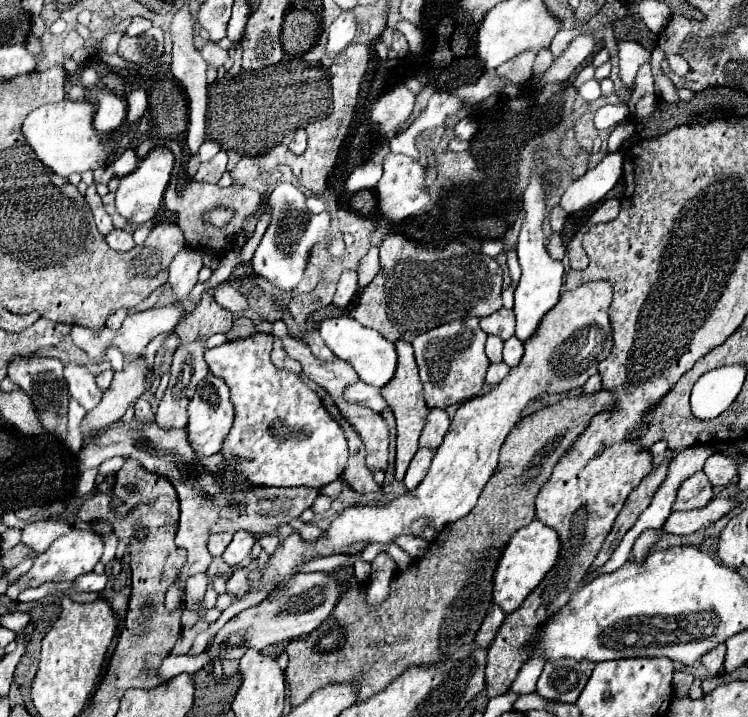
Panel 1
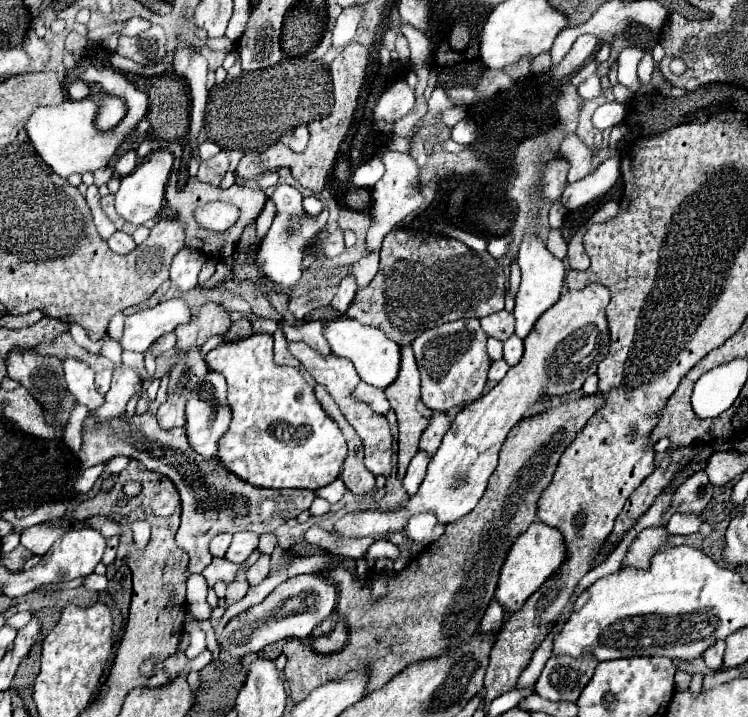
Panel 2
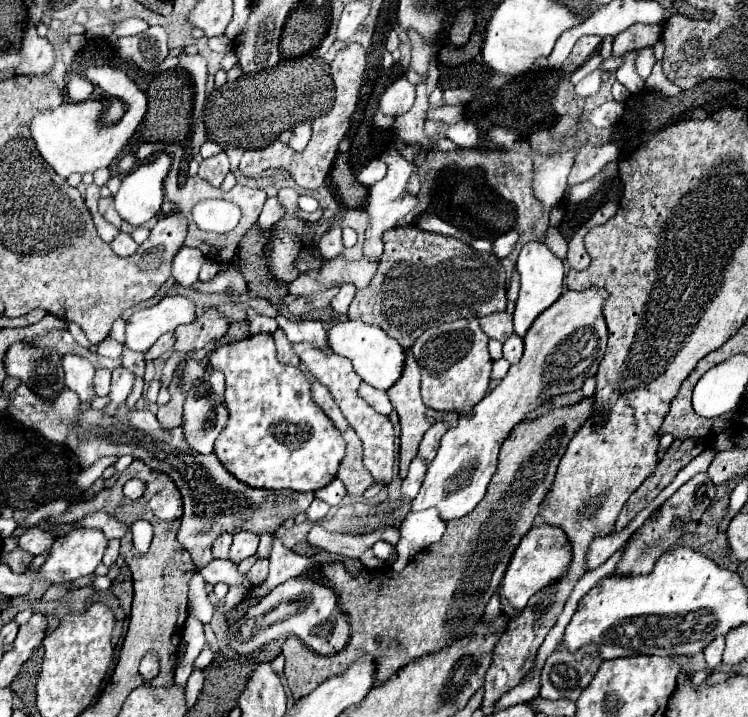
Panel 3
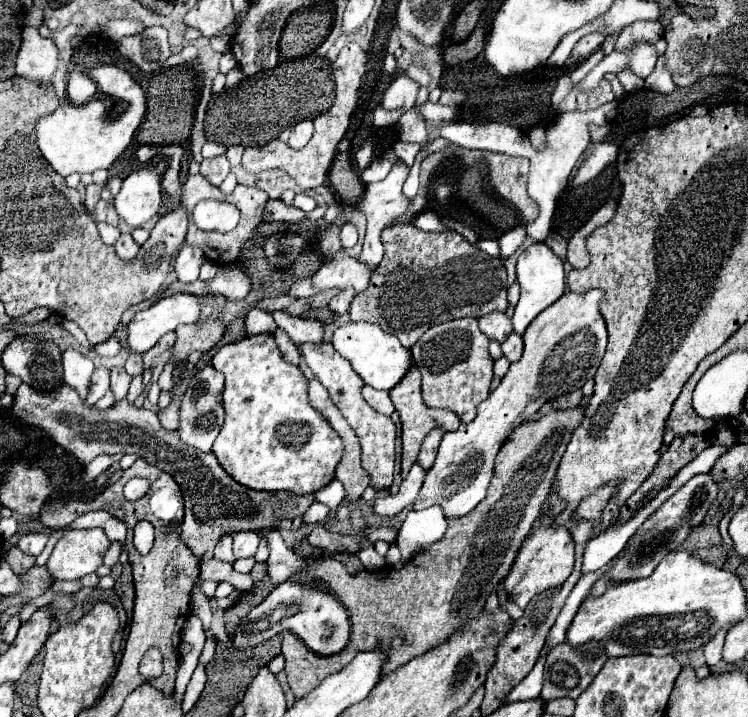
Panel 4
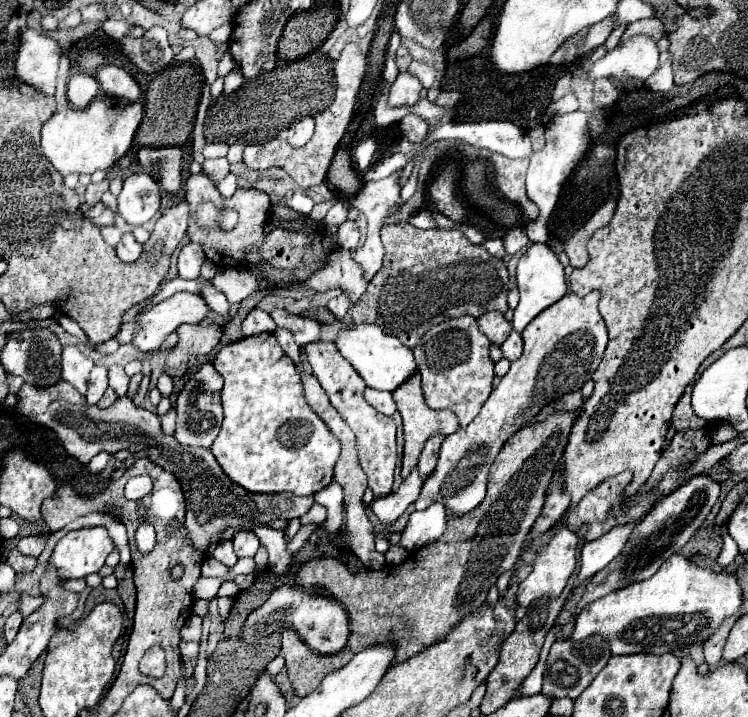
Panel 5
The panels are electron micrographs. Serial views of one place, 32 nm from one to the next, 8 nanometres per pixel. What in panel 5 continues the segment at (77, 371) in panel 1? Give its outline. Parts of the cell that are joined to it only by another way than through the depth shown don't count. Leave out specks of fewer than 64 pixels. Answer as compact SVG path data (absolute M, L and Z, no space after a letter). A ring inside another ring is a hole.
M68 344L62 348L62 378L68 380L80 394L86 394L88 374L94 362L78 346Z

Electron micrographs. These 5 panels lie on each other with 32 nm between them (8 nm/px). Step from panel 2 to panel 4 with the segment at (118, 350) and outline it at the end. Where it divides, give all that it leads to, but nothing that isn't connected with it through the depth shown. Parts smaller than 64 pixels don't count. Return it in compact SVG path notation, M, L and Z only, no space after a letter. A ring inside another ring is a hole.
M110 337L108 340L103 343L97 344L95 346L95 351L98 354L102 354L105 356L114 356L118 354L121 350L122 346L120 342L115 337Z

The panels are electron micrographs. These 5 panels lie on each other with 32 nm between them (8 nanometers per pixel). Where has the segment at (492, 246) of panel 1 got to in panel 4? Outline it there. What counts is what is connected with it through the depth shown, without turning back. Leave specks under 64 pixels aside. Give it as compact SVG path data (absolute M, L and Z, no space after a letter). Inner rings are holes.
M521 226L511 229L504 233L502 237L498 239L500 246L500 257L507 258L512 255L519 247L524 244L526 239L526 230Z

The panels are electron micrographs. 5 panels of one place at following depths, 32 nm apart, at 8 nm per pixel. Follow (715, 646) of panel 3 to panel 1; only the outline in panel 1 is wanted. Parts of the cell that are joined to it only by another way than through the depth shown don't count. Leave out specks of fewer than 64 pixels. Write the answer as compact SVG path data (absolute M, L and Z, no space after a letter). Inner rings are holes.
M718 644L716 648L712 648L710 652L706 652L706 654L702 656L702 662L704 662L706 670L708 670L712 676L716 676L716 674L722 672L724 654L726 654L726 646L724 646L724 644Z

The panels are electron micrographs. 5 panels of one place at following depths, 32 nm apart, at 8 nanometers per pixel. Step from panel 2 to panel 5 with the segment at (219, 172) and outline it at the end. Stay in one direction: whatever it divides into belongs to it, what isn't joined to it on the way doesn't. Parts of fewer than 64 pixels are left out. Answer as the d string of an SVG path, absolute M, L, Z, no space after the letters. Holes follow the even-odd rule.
M216 158L216 160L206 160L204 162L204 166L202 166L204 170L204 174L208 174L210 176L210 180L214 182L214 184L218 184L228 172L230 172L230 164L228 164L228 160L226 158Z

